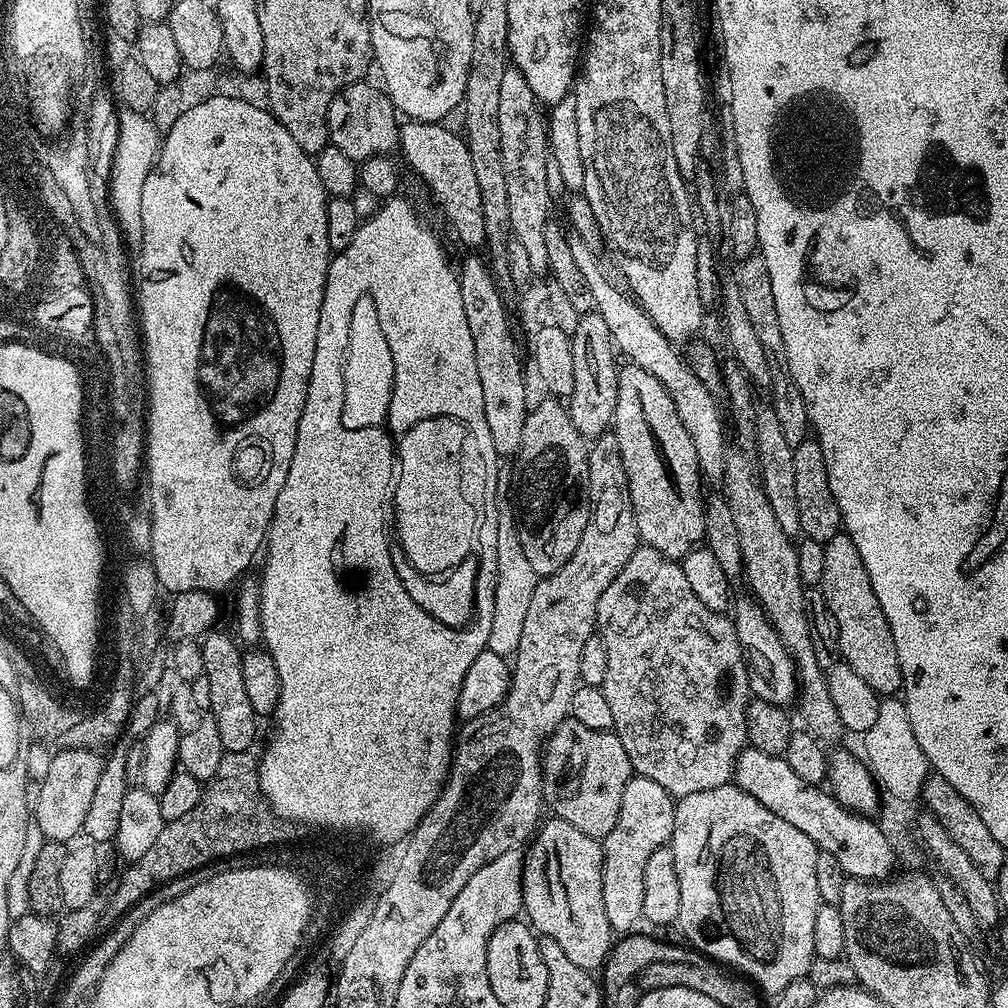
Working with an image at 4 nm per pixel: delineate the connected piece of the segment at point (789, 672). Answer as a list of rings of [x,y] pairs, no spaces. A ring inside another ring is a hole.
[[[751,597],[739,598],[735,601],[734,623],[738,642],[744,647],[744,658],[748,661],[748,686],[751,695],[758,700],[765,700],[771,704],[788,706],[798,696],[798,669],[792,656],[781,642],[780,635],[768,620],[768,615]]]

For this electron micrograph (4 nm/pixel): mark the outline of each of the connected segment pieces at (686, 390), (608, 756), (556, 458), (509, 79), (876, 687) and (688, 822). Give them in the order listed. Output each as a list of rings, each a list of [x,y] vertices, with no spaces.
[[[574,231],[568,232],[568,241],[574,262],[578,265],[578,271],[581,272],[582,278],[586,278],[586,286],[590,286],[590,294],[594,294],[595,311],[599,312],[600,317],[606,321],[617,353],[625,361],[642,366],[642,370],[654,374],[658,382],[666,386],[666,394],[674,398],[674,410],[678,410],[678,416],[686,426],[686,434],[690,434],[694,442],[701,473],[709,481],[710,479],[716,482],[723,481],[728,453],[726,420],[725,417],[724,420],[720,417],[720,408],[716,405],[717,397],[710,390],[706,390],[702,382],[698,382],[698,374],[694,374],[681,349],[673,341],[668,340],[666,334],[662,334],[662,330],[658,330],[658,326],[646,314],[646,310],[641,308],[619,283],[612,284],[611,278],[604,273],[604,268],[600,265],[598,252],[590,250],[590,247],[586,246]]]
[[[565,718],[544,741],[540,765],[547,811],[570,822],[574,830],[603,842],[606,834],[614,830],[614,822],[618,822],[622,790],[626,790],[626,782],[634,775],[630,754],[626,754],[616,733],[590,730],[582,722]]]
[[[547,398],[541,404],[533,403],[528,409],[526,426],[522,426],[522,446],[514,457],[512,503],[516,505],[516,525],[522,551],[537,577],[554,574],[578,550],[582,530],[588,521],[588,450],[589,441],[578,434],[567,407],[559,399]]]
[[[515,66],[505,67],[498,94],[498,131],[501,133],[502,172],[505,175],[506,194],[509,195],[510,228],[513,239],[525,247],[529,255],[531,274],[535,279],[548,276],[545,228],[550,223],[550,149],[548,146],[547,121],[539,101],[525,76]]]
[[[841,530],[824,545],[824,561],[820,563],[818,572],[821,575],[818,591],[824,595],[826,606],[836,624],[841,661],[848,664],[850,670],[855,670],[877,696],[895,697],[901,691],[904,679],[898,662],[898,650],[894,646],[894,634],[890,634],[890,622],[886,622],[886,614],[882,614],[882,606],[878,606],[874,586],[870,586],[870,574],[866,574],[866,566],[862,566],[862,554],[858,554],[858,546],[854,546],[847,532]]]
[[[729,782],[722,786],[714,786],[714,790],[698,790],[698,794],[686,794],[676,800],[676,813],[674,814],[674,834],[670,841],[670,847],[674,850],[674,870],[678,870],[678,887],[682,894],[682,906],[678,910],[679,925],[684,931],[684,939],[695,951],[703,953],[707,957],[719,962],[728,968],[743,974],[756,986],[761,993],[769,992],[772,998],[780,995],[790,982],[798,982],[805,979],[813,960],[816,959],[814,950],[814,917],[818,915],[818,906],[821,898],[818,894],[818,849],[816,843],[802,830],[790,826],[790,822],[778,818],[778,814],[770,814],[758,798],[750,798],[735,783]]]

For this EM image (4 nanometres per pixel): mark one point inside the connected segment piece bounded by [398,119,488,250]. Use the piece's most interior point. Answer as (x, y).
(440, 158)

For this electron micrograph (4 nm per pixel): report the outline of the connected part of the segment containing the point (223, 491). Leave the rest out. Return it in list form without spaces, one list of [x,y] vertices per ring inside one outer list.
[[[213,94],[213,95],[210,95],[210,96],[208,96],[208,97],[206,97],[206,99],[204,99],[204,100],[203,100],[203,101],[202,101],[202,102],[198,102],[198,103],[197,103],[197,104],[195,104],[195,105],[194,105],[194,106],[190,106],[190,110],[186,110],[186,114],[182,114],[182,118],[178,118],[178,122],[174,122],[174,126],[170,126],[170,130],[169,130],[169,131],[168,131],[168,132],[166,132],[166,133],[163,133],[163,136],[162,136],[162,143],[161,143],[161,146],[160,146],[160,155],[159,155],[159,156],[157,156],[157,157],[156,157],[156,165],[154,165],[154,166],[153,166],[153,167],[152,167],[152,172],[151,172],[151,174],[149,174],[149,176],[148,176],[148,177],[147,177],[147,178],[146,178],[146,186],[142,186],[142,230],[143,230],[143,231],[144,231],[144,233],[143,233],[143,234],[142,234],[142,242],[141,242],[141,243],[140,243],[140,244],[139,244],[139,246],[138,246],[138,252],[140,252],[140,290],[139,290],[139,286],[138,286],[138,324],[139,324],[139,327],[140,327],[140,328],[141,328],[141,329],[142,329],[142,347],[143,347],[143,355],[144,355],[144,356],[145,356],[145,357],[146,357],[146,369],[147,369],[147,411],[146,411],[146,476],[147,476],[147,472],[148,472],[148,496],[149,496],[149,498],[150,498],[150,499],[152,499],[152,500],[150,500],[150,499],[148,499],[148,500],[149,500],[149,501],[150,501],[150,507],[151,507],[151,519],[152,519],[152,560],[153,560],[153,568],[154,568],[154,570],[155,570],[155,571],[156,571],[156,578],[157,578],[157,582],[158,582],[158,584],[159,584],[159,587],[160,587],[160,588],[161,588],[161,589],[163,589],[163,591],[164,591],[164,588],[165,588],[165,590],[166,590],[166,591],[168,591],[168,592],[169,592],[169,594],[175,594],[175,593],[178,593],[178,592],[211,592],[211,593],[213,593],[213,594],[220,594],[220,591],[222,591],[222,590],[223,590],[223,588],[228,588],[228,587],[230,587],[230,588],[229,588],[229,589],[231,589],[231,588],[232,588],[232,587],[233,587],[233,585],[235,585],[235,584],[236,584],[236,583],[237,583],[237,581],[239,581],[239,580],[240,580],[240,579],[241,579],[241,577],[243,577],[243,576],[244,576],[244,575],[245,575],[245,573],[247,573],[247,572],[244,572],[244,571],[246,571],[246,570],[247,570],[247,568],[248,568],[248,567],[250,567],[250,566],[251,566],[251,564],[252,564],[252,559],[254,559],[254,558],[255,558],[255,556],[256,556],[256,559],[257,559],[257,556],[258,556],[258,553],[259,553],[259,552],[260,552],[260,551],[261,551],[261,549],[263,549],[263,548],[264,548],[264,547],[265,547],[265,544],[266,544],[266,537],[267,537],[267,534],[268,534],[268,527],[269,527],[269,526],[270,526],[270,522],[271,522],[271,521],[272,521],[272,515],[273,515],[273,514],[274,514],[274,506],[275,506],[275,505],[276,505],[276,503],[277,503],[277,502],[278,502],[278,494],[279,494],[279,492],[280,492],[280,491],[281,491],[281,490],[282,490],[282,482],[286,482],[286,470],[290,470],[290,458],[294,458],[294,446],[295,446],[295,445],[296,445],[296,439],[297,439],[297,438],[298,438],[298,422],[299,422],[299,421],[300,421],[300,419],[301,419],[301,418],[302,418],[302,406],[303,406],[303,405],[304,405],[304,403],[305,403],[305,402],[306,402],[306,390],[307,390],[307,389],[308,389],[308,383],[310,383],[310,382],[311,382],[311,381],[312,381],[312,379],[311,379],[311,378],[310,378],[310,366],[311,366],[311,365],[312,365],[312,363],[313,363],[313,362],[314,362],[314,342],[318,342],[318,318],[319,318],[319,317],[320,317],[320,315],[321,315],[321,314],[322,314],[322,298],[323,298],[323,297],[324,297],[324,291],[325,291],[325,290],[326,290],[326,278],[327,278],[327,277],[328,277],[328,261],[329,261],[329,259],[330,259],[330,253],[329,253],[329,251],[328,251],[328,243],[327,243],[327,242],[326,242],[326,206],[327,206],[327,205],[328,205],[328,202],[329,202],[329,199],[330,199],[330,197],[329,197],[329,195],[328,195],[328,193],[327,193],[327,192],[325,192],[325,190],[324,190],[324,187],[323,187],[323,186],[322,186],[322,182],[318,182],[318,170],[317,170],[317,169],[316,169],[316,162],[315,162],[315,159],[313,159],[313,157],[311,157],[311,156],[308,156],[308,155],[307,155],[307,154],[306,154],[306,150],[302,150],[302,146],[298,146],[298,142],[294,142],[294,137],[292,137],[292,135],[291,135],[291,134],[290,134],[290,133],[288,133],[288,131],[287,131],[287,130],[286,130],[286,126],[282,126],[282,122],[278,122],[278,118],[274,118],[274,117],[273,117],[273,116],[272,116],[272,113],[271,113],[271,112],[269,112],[269,111],[268,111],[268,109],[267,109],[267,107],[264,107],[264,106],[261,106],[261,105],[260,105],[260,108],[259,108],[259,106],[258,106],[258,105],[256,105],[256,104],[251,104],[251,102],[250,102],[250,101],[248,101],[248,100],[239,100],[239,98],[238,98],[238,97],[236,97],[236,96],[220,96],[220,95],[221,95],[221,94]]]

